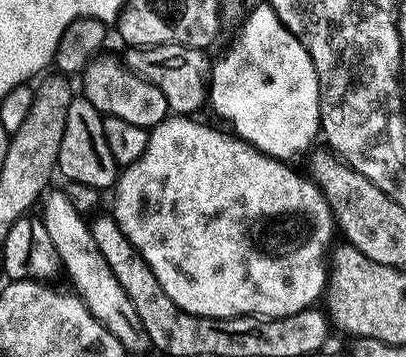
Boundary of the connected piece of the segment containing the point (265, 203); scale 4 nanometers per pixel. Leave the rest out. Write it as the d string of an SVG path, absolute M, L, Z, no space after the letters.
M166 116L158 126L149 130L147 148L143 156L139 156L139 160L135 160L130 166L120 171L115 183L117 195L113 198L112 216L119 224L123 236L127 236L127 240L131 240L131 244L141 253L143 260L147 260L163 292L167 292L167 296L171 296L171 300L183 312L193 314L196 318L226 319L246 316L282 318L300 310L308 310L316 303L313 302L316 298L318 301L322 297L327 281L327 264L324 258L335 238L335 224L319 224L319 222L334 222L325 195L315 182L311 180L304 182L289 167L291 165L270 158L268 154L262 154L254 146L242 142L240 138L226 134L220 134L219 131L212 130L209 126L200 126L197 120L189 116Z

